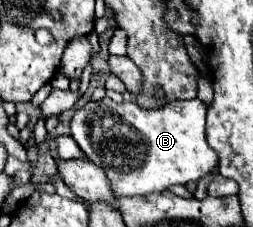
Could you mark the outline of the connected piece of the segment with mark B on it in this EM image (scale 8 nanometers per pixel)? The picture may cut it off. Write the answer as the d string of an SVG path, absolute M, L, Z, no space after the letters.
M102 98L98 102L86 102L76 110L70 122L70 136L80 146L80 150L88 156L90 162L100 166L108 180L112 192L116 196L146 196L152 192L170 190L174 184L186 184L190 180L200 180L208 172L218 166L218 156L206 142L204 134L206 124L206 104L200 98L194 100L174 100L164 108L140 108L136 102L114 102L110 98Z

